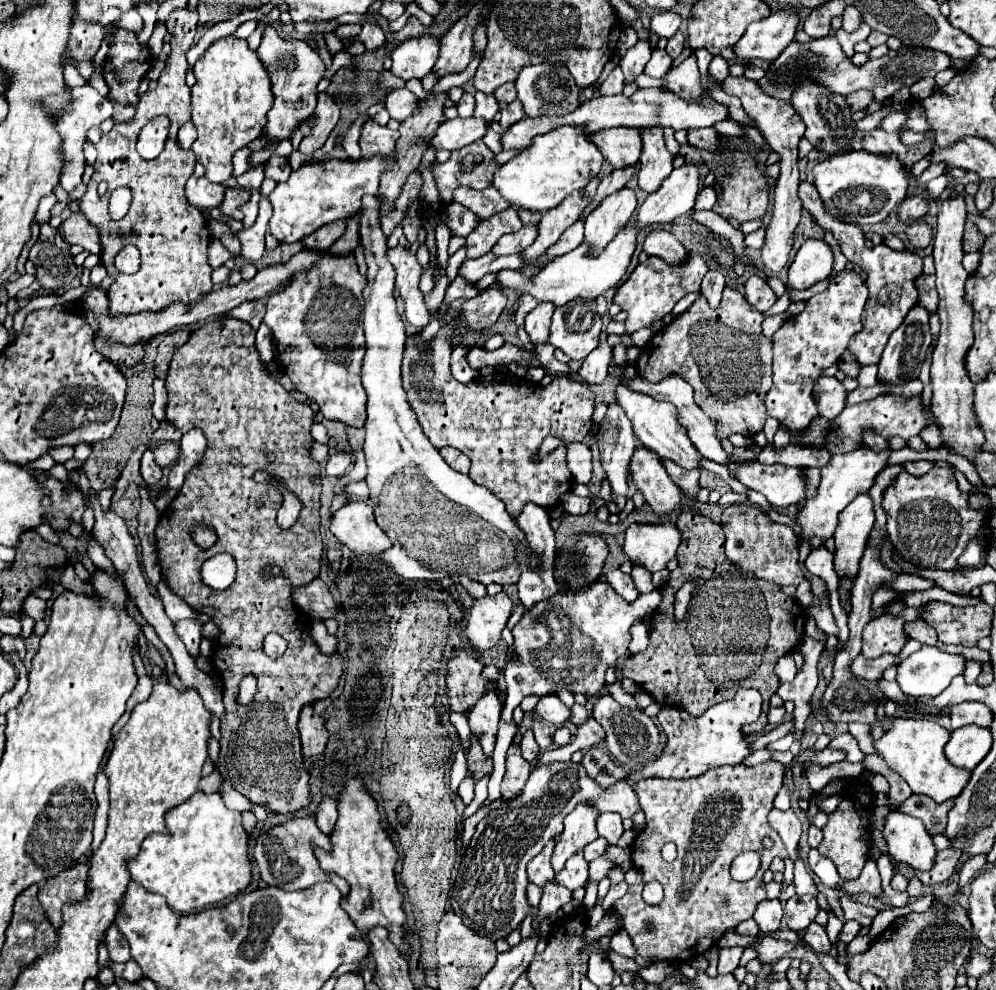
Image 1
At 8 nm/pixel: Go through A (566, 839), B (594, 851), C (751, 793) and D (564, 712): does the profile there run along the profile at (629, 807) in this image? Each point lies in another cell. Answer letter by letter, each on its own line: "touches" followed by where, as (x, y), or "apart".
A: touches (573, 809)
B: apart
C: touches (637, 796)
D: apart

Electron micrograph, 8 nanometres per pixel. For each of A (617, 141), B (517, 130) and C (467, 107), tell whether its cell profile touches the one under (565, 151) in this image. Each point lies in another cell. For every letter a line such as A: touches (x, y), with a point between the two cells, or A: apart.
A: touches (597, 147)
B: touches (538, 135)
C: apart

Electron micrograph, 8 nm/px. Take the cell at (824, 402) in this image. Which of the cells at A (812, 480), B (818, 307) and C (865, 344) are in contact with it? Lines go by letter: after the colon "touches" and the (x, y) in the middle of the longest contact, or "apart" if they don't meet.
A: apart
B: touches (814, 397)
C: apart

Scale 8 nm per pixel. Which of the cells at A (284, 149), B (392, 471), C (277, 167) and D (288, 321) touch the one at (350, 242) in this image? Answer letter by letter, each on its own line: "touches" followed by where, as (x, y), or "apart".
A: apart
B: touches (358, 228)
C: apart
D: touches (340, 255)

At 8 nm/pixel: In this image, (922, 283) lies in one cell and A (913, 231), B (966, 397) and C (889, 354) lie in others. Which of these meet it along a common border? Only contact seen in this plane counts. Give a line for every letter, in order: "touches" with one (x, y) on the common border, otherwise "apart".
A: apart
B: touches (937, 293)
C: touches (924, 308)

